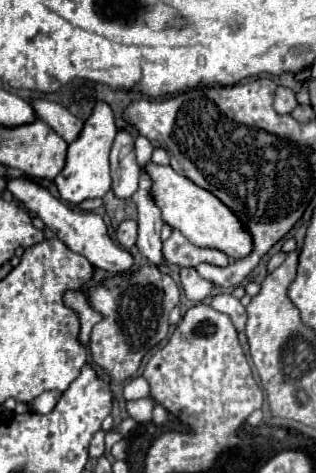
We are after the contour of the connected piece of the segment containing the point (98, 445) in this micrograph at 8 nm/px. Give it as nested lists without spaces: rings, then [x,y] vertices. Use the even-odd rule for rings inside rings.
[[[97,431],[91,445],[89,445],[89,455],[91,457],[101,457],[105,451],[105,431]],[[97,453],[97,455],[95,455]]]

